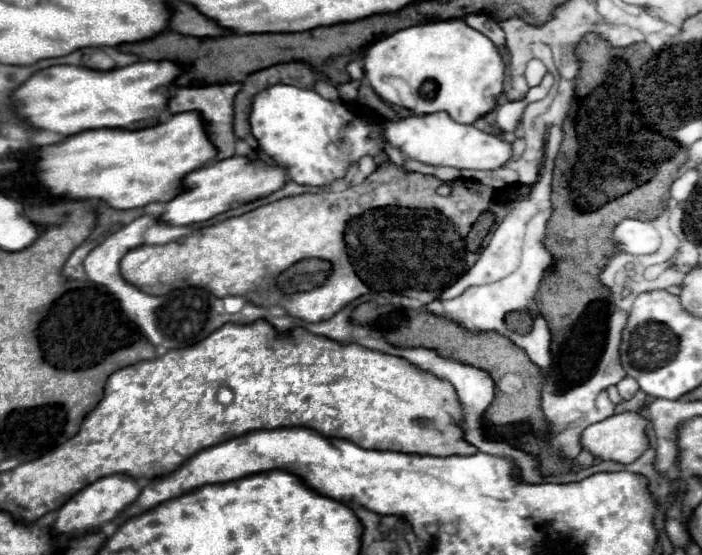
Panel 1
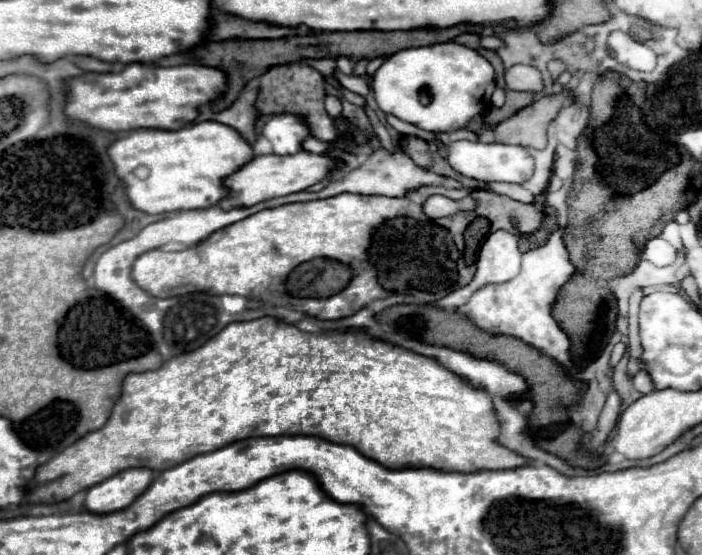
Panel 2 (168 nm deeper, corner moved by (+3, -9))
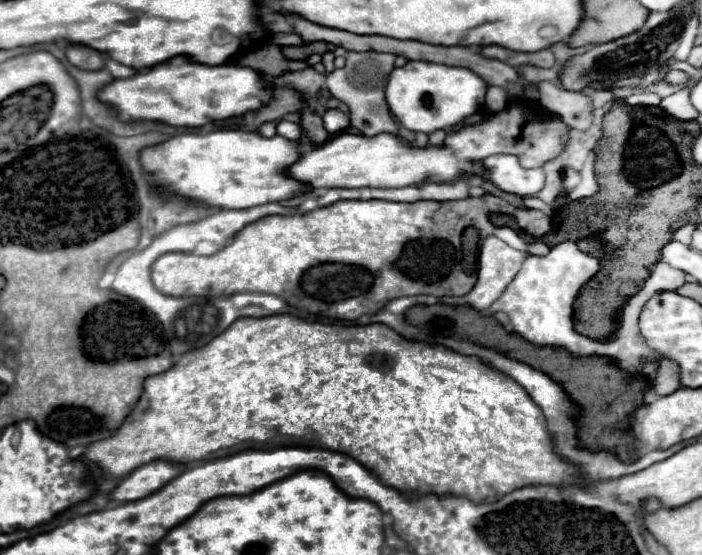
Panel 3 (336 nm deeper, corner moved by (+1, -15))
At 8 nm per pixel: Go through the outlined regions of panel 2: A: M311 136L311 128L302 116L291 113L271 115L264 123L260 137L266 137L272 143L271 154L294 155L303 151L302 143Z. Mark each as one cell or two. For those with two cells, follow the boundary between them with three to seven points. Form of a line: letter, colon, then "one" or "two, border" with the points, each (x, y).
A: one

